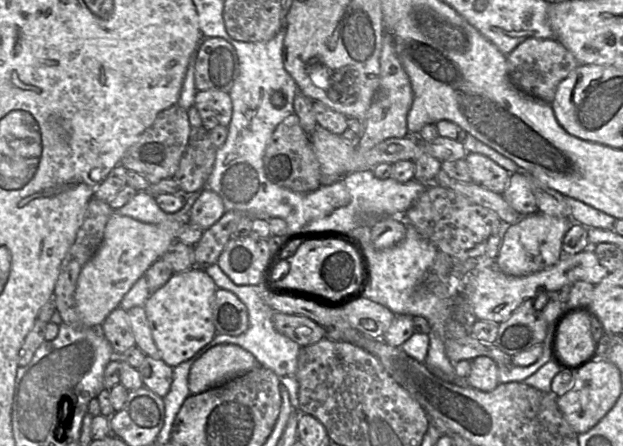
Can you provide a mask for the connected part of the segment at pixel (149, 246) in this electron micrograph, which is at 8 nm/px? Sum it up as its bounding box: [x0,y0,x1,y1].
[75,212,190,328]

